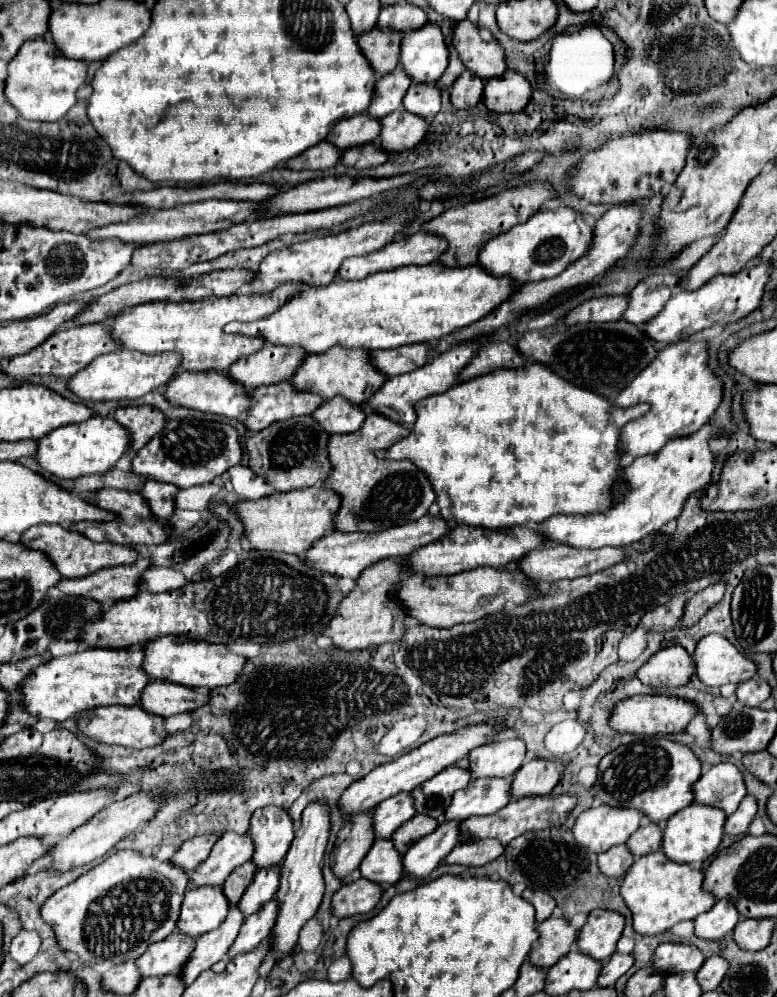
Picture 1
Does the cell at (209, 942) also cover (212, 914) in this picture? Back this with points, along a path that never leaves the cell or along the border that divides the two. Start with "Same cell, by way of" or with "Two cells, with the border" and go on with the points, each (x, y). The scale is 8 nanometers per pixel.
Two cells, with the border (195, 940), (204, 935), (204, 933), (216, 930), (218, 927), (220, 927), (220, 925), (226, 920), (229, 910), (231, 909), (231, 906)

